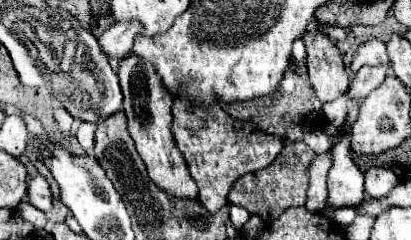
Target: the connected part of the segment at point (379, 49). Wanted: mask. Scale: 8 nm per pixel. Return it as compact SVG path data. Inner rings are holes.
M370 38L366 42L362 42L352 58L352 64L350 64L351 80L356 76L356 72L362 68L362 66L380 66L387 64L389 58L386 52L386 45L384 42L380 42L378 38Z

